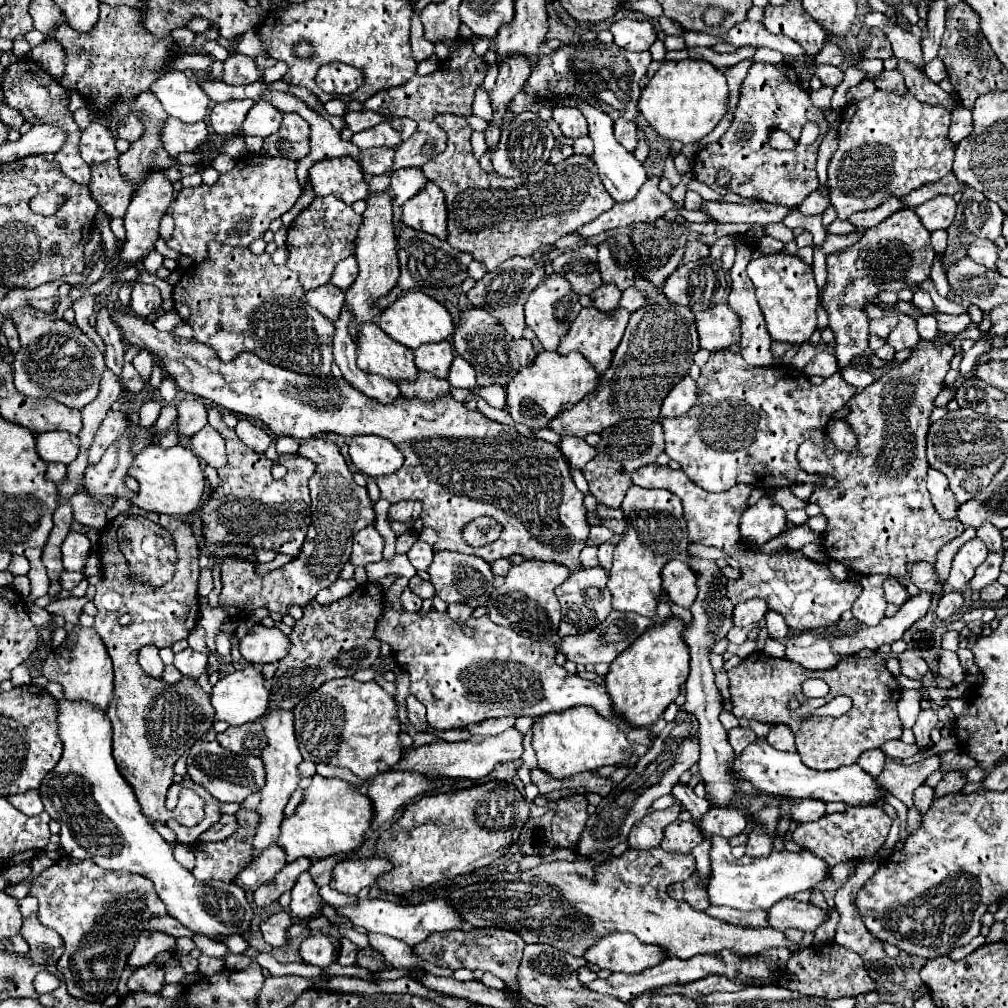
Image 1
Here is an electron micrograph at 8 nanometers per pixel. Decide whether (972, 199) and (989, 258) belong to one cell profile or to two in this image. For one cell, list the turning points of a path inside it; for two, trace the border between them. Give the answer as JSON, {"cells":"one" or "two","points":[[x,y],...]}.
{"cells":"two","points":[[968,258],[968,247],[970,247],[976,239],[989,239],[994,241]]}

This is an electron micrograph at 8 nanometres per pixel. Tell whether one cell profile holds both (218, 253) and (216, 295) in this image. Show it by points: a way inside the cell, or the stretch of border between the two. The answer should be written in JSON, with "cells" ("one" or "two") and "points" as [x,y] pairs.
{"cells":"one","points":[[217,289]]}

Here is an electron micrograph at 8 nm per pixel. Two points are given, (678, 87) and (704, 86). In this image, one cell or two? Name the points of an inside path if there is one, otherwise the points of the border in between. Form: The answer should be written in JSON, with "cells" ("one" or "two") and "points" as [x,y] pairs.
{"cells":"one","points":[[697,94]]}

